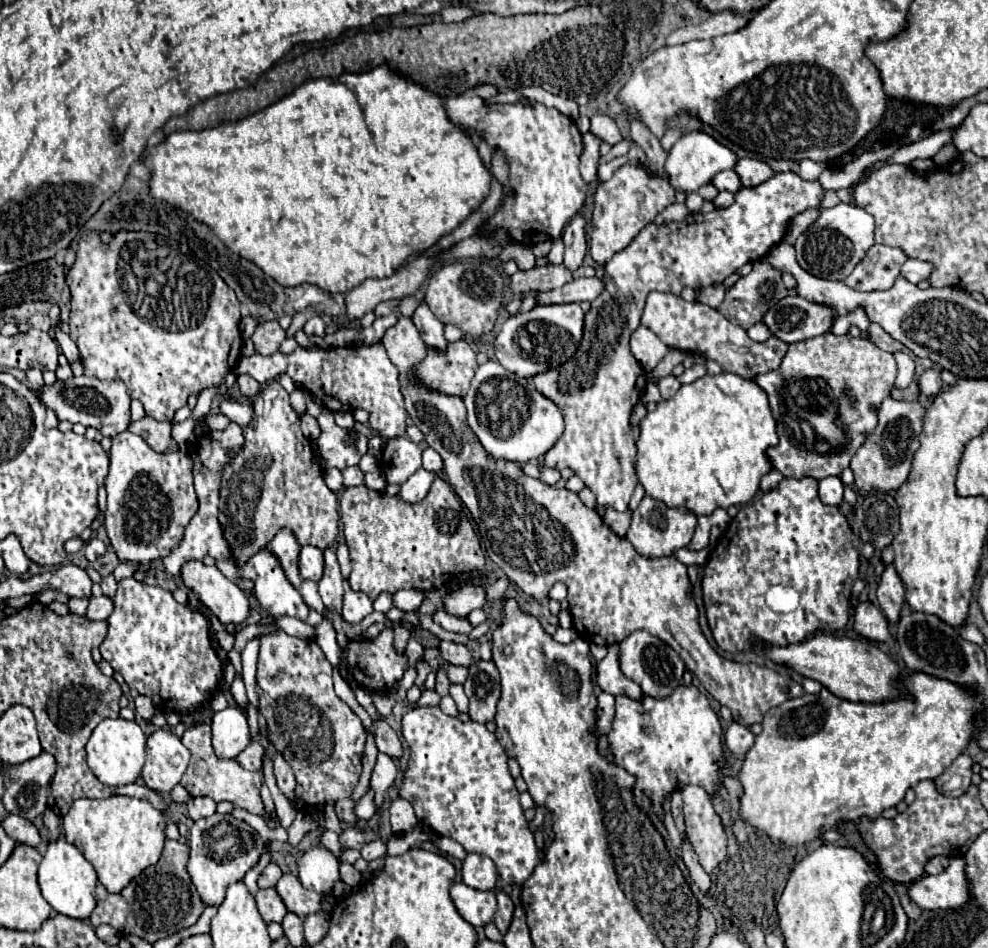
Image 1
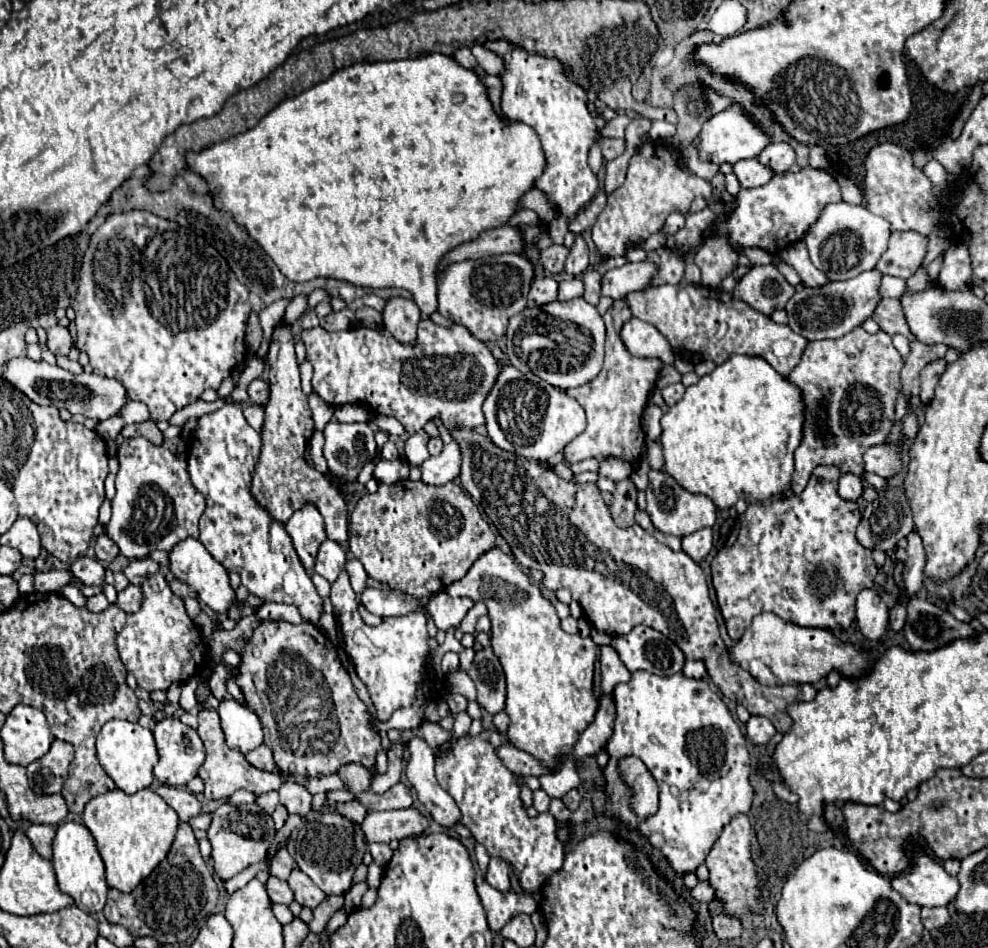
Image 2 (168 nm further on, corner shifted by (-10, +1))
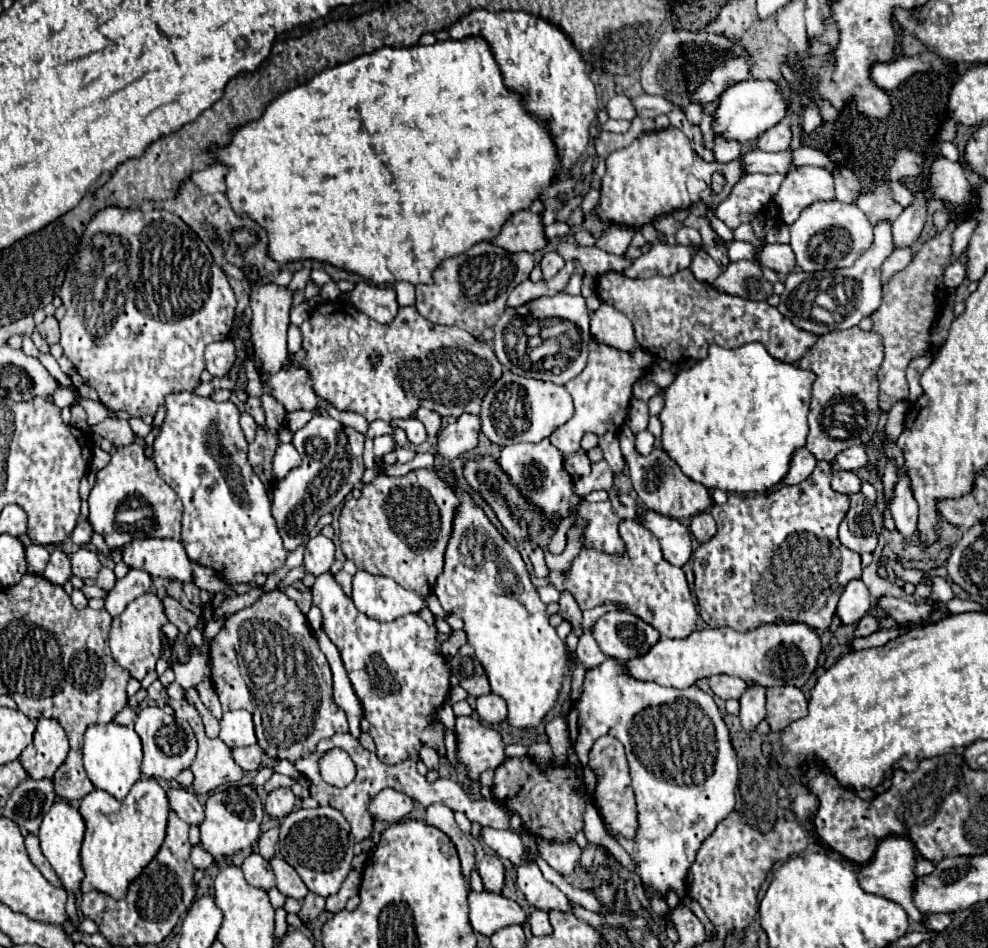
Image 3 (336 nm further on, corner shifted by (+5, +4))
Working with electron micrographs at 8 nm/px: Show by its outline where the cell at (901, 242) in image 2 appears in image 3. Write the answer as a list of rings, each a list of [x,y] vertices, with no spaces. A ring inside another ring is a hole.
[[[922,191],[916,193],[916,201],[914,205],[906,207],[902,211],[902,215],[892,223],[892,237],[894,237],[894,247],[912,247],[924,227],[924,221],[928,217],[928,209],[926,209],[928,201],[924,199]]]

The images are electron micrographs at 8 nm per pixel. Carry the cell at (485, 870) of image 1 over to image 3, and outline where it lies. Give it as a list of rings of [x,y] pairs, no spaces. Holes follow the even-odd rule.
[[[486,855],[478,863],[478,873],[482,877],[482,883],[484,883],[486,891],[494,891],[494,893],[502,891],[504,867],[502,867],[502,863],[500,863],[500,859],[496,855]]]

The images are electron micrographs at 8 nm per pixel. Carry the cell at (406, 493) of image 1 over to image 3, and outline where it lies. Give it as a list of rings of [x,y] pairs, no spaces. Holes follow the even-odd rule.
[[[462,415],[456,421],[450,421],[440,433],[436,441],[436,455],[440,461],[452,461],[474,449],[478,443],[480,419],[478,415]]]

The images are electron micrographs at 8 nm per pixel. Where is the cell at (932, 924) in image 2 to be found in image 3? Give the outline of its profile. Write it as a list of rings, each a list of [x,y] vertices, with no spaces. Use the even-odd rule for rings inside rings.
[[[930,913],[924,917],[922,925],[928,929],[928,931],[944,931],[948,925],[950,925],[950,915],[944,915],[944,913]]]

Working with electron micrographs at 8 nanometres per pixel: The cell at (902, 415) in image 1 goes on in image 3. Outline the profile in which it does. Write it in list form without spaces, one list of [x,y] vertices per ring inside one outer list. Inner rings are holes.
[[[848,447],[848,451],[842,451],[838,457],[836,457],[836,463],[840,469],[844,471],[858,471],[866,465],[866,451],[864,447]]]

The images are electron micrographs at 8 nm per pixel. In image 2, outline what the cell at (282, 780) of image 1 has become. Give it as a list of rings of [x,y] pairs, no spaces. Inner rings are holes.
[[[285,782],[279,788],[279,796],[281,796],[281,804],[287,808],[289,814],[305,816],[311,810],[311,794],[301,784]]]

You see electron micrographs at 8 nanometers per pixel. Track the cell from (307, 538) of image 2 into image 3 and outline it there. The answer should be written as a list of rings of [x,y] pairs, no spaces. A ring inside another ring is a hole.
[[[328,415],[312,417],[294,433],[292,443],[302,455],[302,465],[292,469],[284,481],[278,481],[272,493],[272,517],[286,551],[296,551],[308,539],[318,519],[326,513],[332,513],[344,501],[364,471],[364,435],[344,427],[340,421]]]

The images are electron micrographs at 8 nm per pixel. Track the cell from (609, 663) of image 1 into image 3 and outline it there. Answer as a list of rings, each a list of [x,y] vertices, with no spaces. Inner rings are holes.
[[[584,633],[584,635],[580,637],[580,643],[578,643],[578,647],[576,647],[576,657],[578,657],[578,661],[580,661],[588,671],[606,661],[606,655],[600,651],[596,639],[594,639],[592,635],[588,635],[588,633]]]

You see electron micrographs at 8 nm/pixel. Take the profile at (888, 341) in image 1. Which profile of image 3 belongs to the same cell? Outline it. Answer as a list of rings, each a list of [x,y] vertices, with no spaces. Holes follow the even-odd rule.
[[[948,223],[946,229],[926,241],[920,251],[914,255],[908,267],[898,271],[882,289],[882,305],[870,315],[874,321],[874,331],[882,335],[884,341],[884,363],[878,371],[878,381],[880,381],[880,409],[890,411],[890,407],[908,397],[908,383],[904,377],[906,365],[918,357],[930,351],[930,329],[932,323],[936,321],[936,315],[940,311],[940,301],[938,301],[938,291],[944,291],[940,287],[940,267],[948,263],[948,249],[950,249],[950,233],[954,223]]]

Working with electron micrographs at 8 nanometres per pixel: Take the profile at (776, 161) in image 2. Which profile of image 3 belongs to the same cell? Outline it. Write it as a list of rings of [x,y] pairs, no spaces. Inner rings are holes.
[[[782,123],[770,127],[760,139],[758,139],[758,149],[760,151],[768,151],[768,153],[778,153],[778,151],[786,151],[790,145],[790,129]]]

